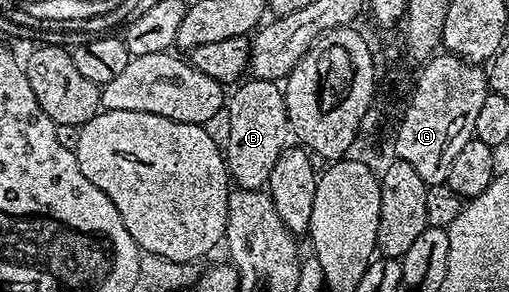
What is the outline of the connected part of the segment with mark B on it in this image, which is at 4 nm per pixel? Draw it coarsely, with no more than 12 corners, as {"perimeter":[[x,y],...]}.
{"perimeter":[[278,83],[227,98],[225,167],[240,189],[268,187],[291,142]]}

